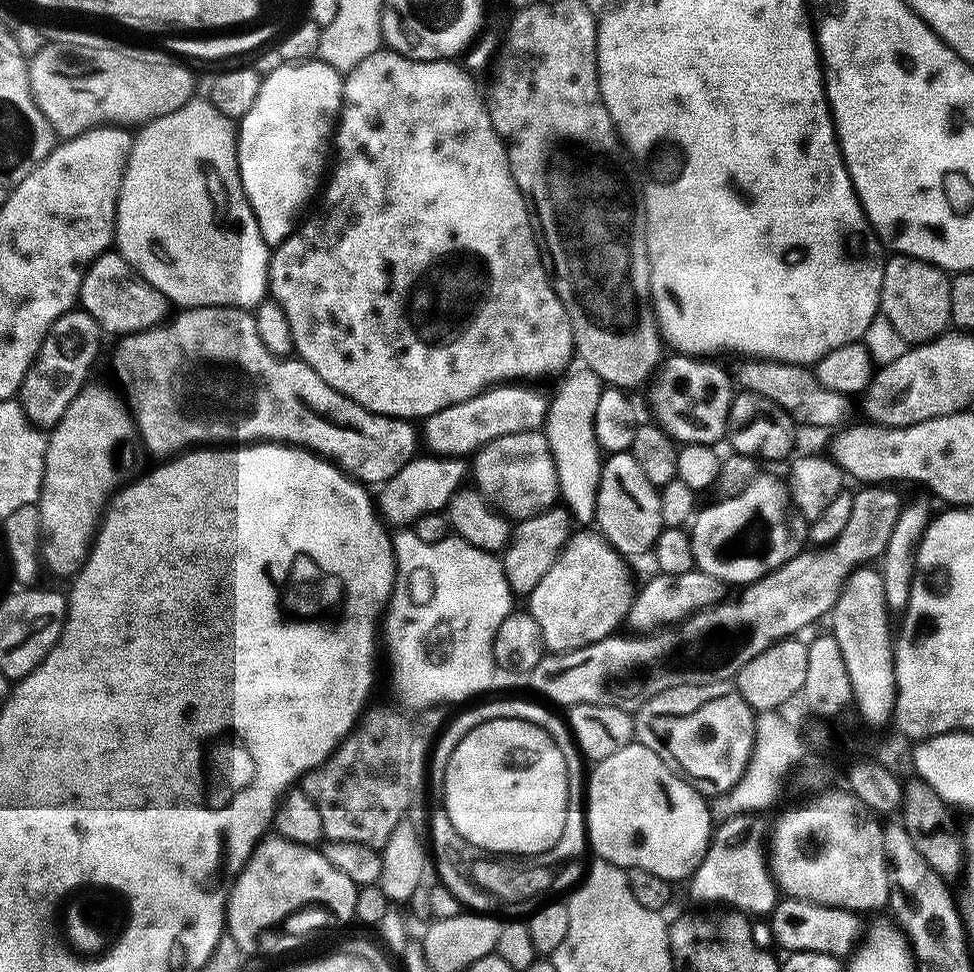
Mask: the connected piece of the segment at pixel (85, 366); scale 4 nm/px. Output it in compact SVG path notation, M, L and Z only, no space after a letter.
M83 310L62 314L62 318L50 326L34 362L26 370L18 393L20 409L32 427L51 430L64 417L70 402L74 402L77 394L89 383L88 375L100 352L100 339L102 333L98 322L94 322L89 312Z

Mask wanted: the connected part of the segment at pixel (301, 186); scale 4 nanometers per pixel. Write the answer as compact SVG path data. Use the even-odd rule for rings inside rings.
M319 58L306 60L302 64L281 63L279 67L261 79L254 106L250 106L250 110L238 124L240 181L254 210L262 238L269 246L281 244L291 234L297 223L296 215L303 210L304 203L312 195L317 195L326 172L324 151L327 148L329 151L344 97L341 73L326 66Z

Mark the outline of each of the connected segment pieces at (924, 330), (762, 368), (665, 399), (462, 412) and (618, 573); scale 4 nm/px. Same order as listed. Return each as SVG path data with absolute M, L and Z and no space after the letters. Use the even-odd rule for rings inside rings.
M892 254L885 259L880 291L880 312L902 334L909 345L924 344L934 340L949 327L952 319L950 310L949 273L943 268L927 264L913 256Z
M745 359L734 371L734 380L745 392L753 392L787 414L797 425L809 424L812 428L839 429L849 423L853 401L838 390L828 390L820 384L815 371L798 364L777 364L773 360Z
M672 354L672 357L665 359L663 363L659 365L655 369L654 372L654 380L656 376L656 385L652 388L652 412L657 421L662 425L665 432L668 433L669 436L672 437L673 440L679 442L680 444L710 444L713 446L719 445L719 440L723 441L725 437L727 437L730 429L728 426L728 417L732 415L732 401L734 399L734 391L732 392L732 388L734 389L734 380L731 375L728 376L723 372L722 369L719 368L716 364L708 364L707 359L704 358L693 358L687 354Z
M493 386L466 402L446 406L423 421L422 444L437 458L468 458L502 434L543 429L549 401L524 386ZM469 455L469 456L468 456Z
M576 530L569 535L554 566L546 570L542 582L527 597L526 608L542 630L549 653L569 652L604 640L628 619L634 599L629 561L621 556L599 531Z

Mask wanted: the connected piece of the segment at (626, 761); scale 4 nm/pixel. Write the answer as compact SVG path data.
M639 742L627 744L622 750L610 754L610 758L599 761L593 768L596 769L593 772L591 769L586 780L586 840L587 843L588 840L592 843L593 850L597 852L595 855L599 859L609 860L610 863L616 864L619 868L625 870L641 868L642 870L650 870L650 874L658 874L658 878L666 878L673 882L687 881L695 872L697 866L703 862L704 855L708 852L708 845L714 835L714 819L709 801L701 793L697 792L691 784L686 783L682 777L669 770L666 762L662 762L662 758L658 758L658 754L654 754L654 750L650 750L645 744Z

